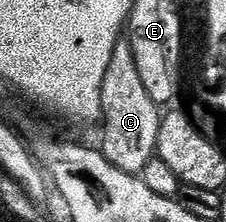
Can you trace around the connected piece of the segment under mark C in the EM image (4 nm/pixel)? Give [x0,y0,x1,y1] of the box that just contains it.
[102,37,162,176]

